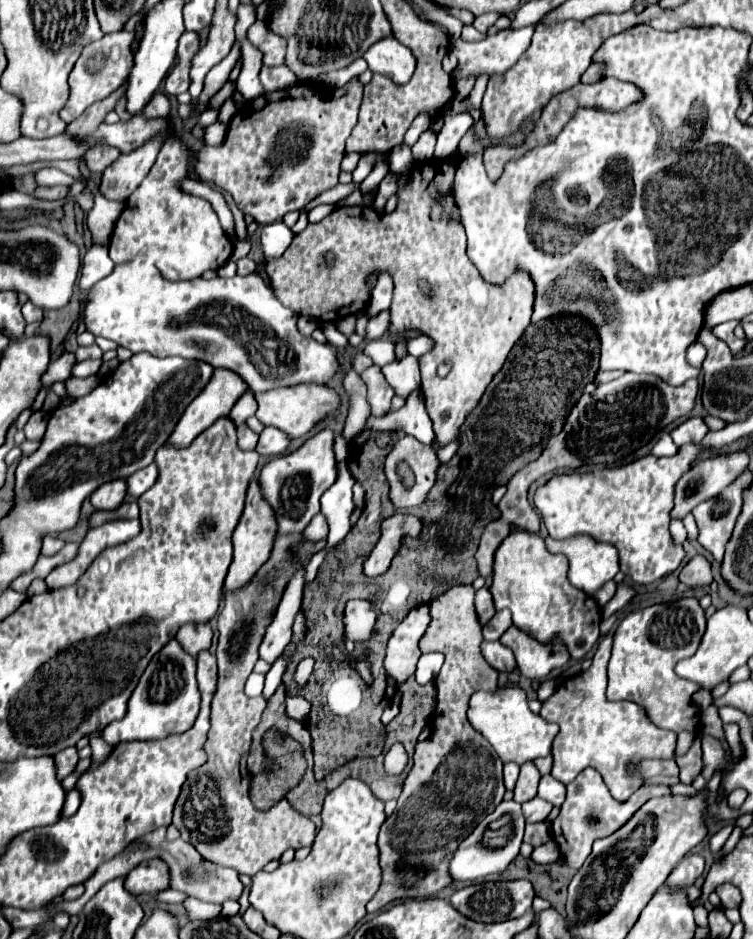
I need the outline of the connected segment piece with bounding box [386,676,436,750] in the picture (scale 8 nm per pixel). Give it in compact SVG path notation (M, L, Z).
M410 676L402 686L400 714L386 726L386 744L402 742L406 750L414 750L420 732L426 728L430 714L436 706L436 686L428 682L420 686L414 676Z

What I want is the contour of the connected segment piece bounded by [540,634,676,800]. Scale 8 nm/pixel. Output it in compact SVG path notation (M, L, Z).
M604 636L594 652L594 660L592 666L584 672L578 674L570 680L566 680L542 706L540 716L548 722L554 722L560 726L560 732L554 738L552 744L552 756L554 756L554 766L552 766L552 776L556 780L560 780L562 784L570 784L584 768L592 766L596 768L604 782L608 784L608 788L612 790L612 796L618 800L628 800L632 792L636 792L642 786L642 780L638 780L638 776L628 776L626 774L626 764L638 762L640 758L676 758L676 732L672 730L662 730L658 728L648 714L644 714L646 710L634 702L608 702L606 698L606 684L608 684L608 674L606 674L606 666L610 662L610 654L612 654L612 636Z

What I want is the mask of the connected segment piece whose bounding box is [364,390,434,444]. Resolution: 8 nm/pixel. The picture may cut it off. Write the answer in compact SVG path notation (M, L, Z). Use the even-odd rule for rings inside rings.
M414 390L398 412L390 412L382 418L370 416L364 426L364 430L372 430L372 432L390 432L396 428L400 428L404 434L412 434L422 444L434 442L432 420L424 412L424 398L420 390Z

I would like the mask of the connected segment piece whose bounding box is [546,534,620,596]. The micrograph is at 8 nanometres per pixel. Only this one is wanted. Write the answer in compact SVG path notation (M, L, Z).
M576 534L564 540L556 540L556 538L546 538L546 546L550 552L560 552L568 558L570 562L570 572L568 572L568 580L572 582L572 586L576 586L578 590L586 592L588 596L592 596L598 588L602 588L608 580L612 580L618 574L618 550L612 544L602 544L596 542L594 538L586 536L586 534Z

